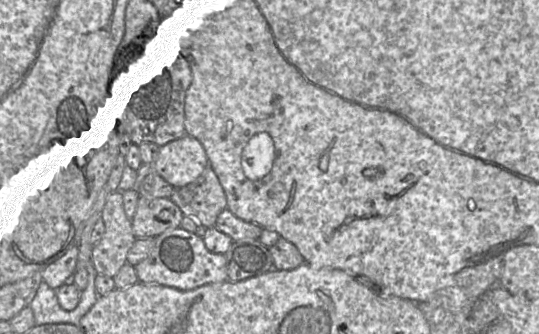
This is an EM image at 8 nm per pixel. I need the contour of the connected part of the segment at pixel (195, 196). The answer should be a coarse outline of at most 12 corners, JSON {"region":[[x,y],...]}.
{"region":[[208,166],[169,198],[184,216],[215,226],[227,205]]}

